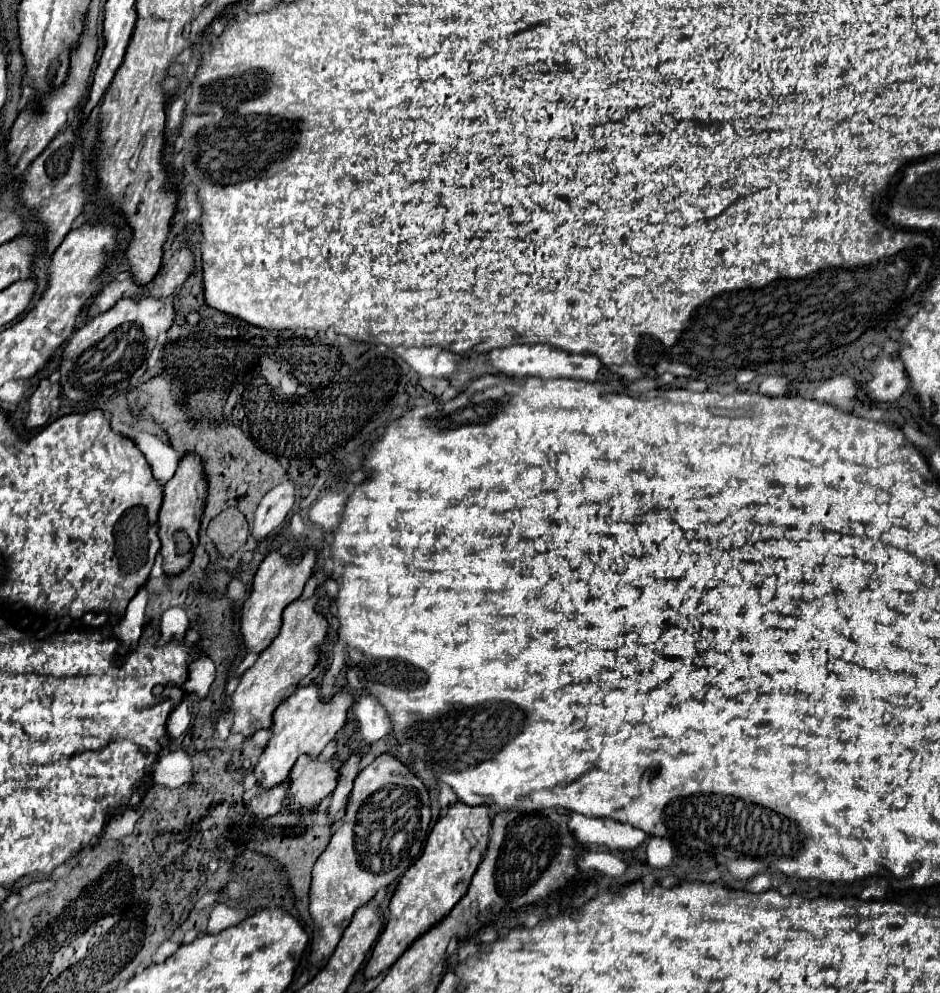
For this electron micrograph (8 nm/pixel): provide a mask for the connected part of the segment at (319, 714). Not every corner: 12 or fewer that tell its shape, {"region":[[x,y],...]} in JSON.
{"region":[[318,683],[276,709],[274,733],[254,775],[262,787],[288,779],[344,727],[350,691],[328,701]]}

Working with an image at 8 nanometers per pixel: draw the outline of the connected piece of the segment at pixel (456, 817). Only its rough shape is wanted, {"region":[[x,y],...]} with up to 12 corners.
{"region":[[462,801],[400,879],[376,977],[466,895],[492,819]]}

